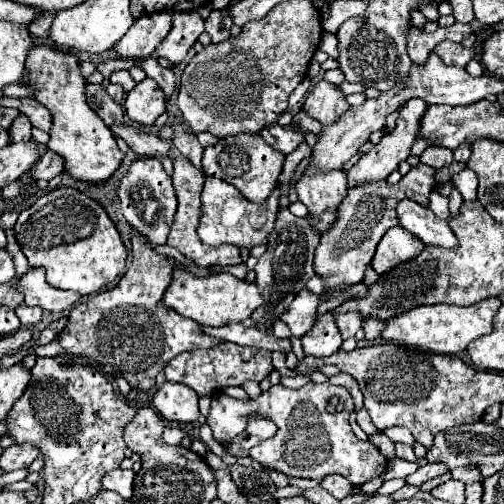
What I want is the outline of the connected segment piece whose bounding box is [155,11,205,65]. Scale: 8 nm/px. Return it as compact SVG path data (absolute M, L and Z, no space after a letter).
M197 11L173 13L173 25L169 35L155 49L157 57L169 59L171 65L179 65L197 37L203 33L203 17Z

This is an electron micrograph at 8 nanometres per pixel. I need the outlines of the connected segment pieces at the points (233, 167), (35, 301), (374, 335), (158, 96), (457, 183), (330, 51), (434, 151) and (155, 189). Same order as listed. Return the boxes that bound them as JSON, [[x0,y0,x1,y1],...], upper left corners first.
[[203,133,285,203],[17,269,83,313],[363,317,383,339],[125,79,165,125],[451,167,477,201],[319,32,338,59],[419,147,453,169],[117,157,177,245]]

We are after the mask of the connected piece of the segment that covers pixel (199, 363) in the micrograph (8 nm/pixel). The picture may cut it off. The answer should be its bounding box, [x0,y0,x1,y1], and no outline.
[163,343,273,397]

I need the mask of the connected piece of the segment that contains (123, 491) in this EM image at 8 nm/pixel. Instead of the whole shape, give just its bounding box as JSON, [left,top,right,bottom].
[103,469,135,501]

